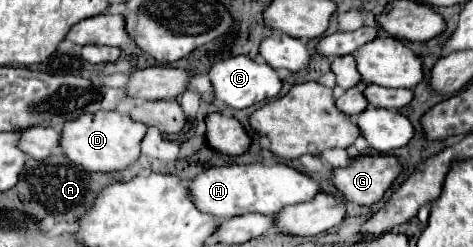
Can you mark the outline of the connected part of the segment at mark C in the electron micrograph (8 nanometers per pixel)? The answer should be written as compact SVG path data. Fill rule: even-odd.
M234 56L234 58L222 60L222 62L216 62L210 68L208 76L214 86L214 98L236 110L272 100L278 96L278 92L282 88L280 76L274 72L274 68L270 68L266 62L258 62L258 60L252 60L246 56Z

